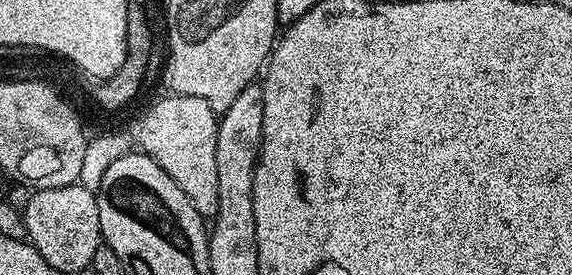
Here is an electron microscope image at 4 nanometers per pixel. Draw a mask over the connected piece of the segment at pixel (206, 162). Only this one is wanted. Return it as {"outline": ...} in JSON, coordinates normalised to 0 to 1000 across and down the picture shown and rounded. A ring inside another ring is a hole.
{"outline":[[[290,345],[245,429],[241,535],[316,676],[316,705],[337,735],[337,764],[348,785],[374,793],[379,778],[379,411],[351,356]]]}

